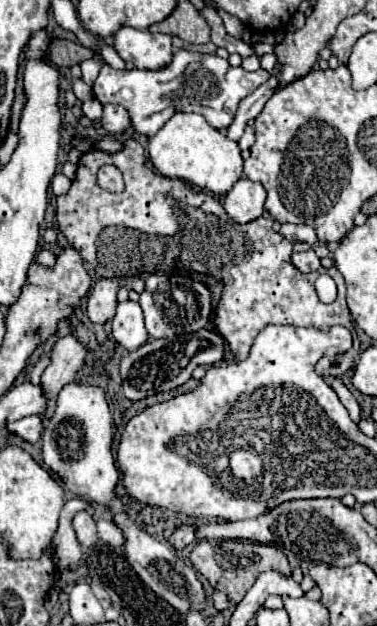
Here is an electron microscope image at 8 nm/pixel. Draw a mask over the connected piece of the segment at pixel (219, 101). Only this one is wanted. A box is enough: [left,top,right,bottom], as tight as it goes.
[92,49,270,139]

